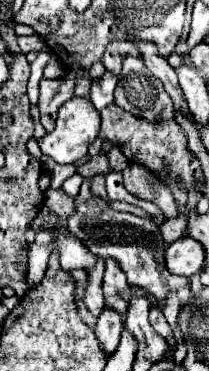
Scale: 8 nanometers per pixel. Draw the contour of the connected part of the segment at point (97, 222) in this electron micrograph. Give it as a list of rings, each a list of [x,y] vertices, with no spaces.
[[[82,184],[80,194],[76,196],[76,212],[68,220],[68,230],[80,236],[80,240],[84,240],[84,244],[88,244],[88,248],[92,248],[92,252],[96,252],[98,256],[116,258],[126,272],[128,282],[154,296],[154,306],[160,306],[162,300],[166,300],[168,292],[190,286],[188,278],[168,272],[164,258],[168,244],[162,238],[160,226],[152,218],[140,218],[130,212],[116,212],[102,198],[94,198],[88,184]]]

